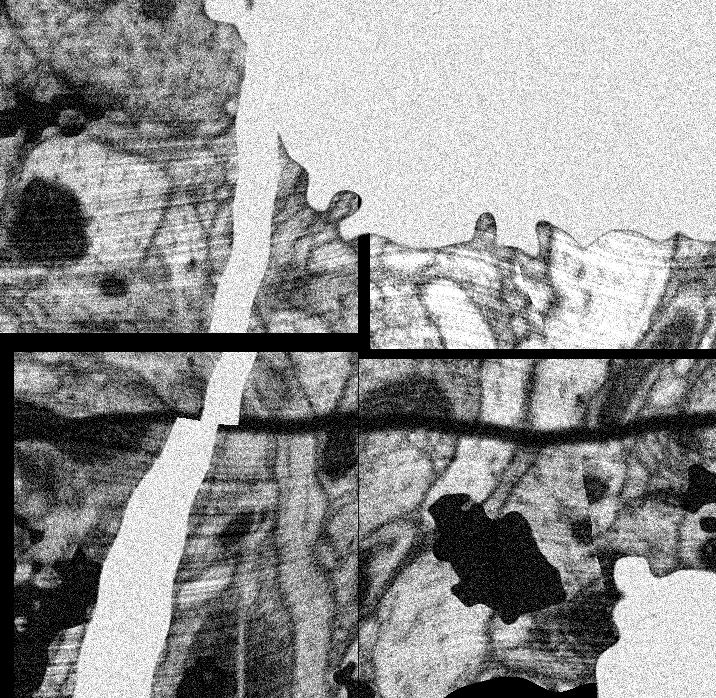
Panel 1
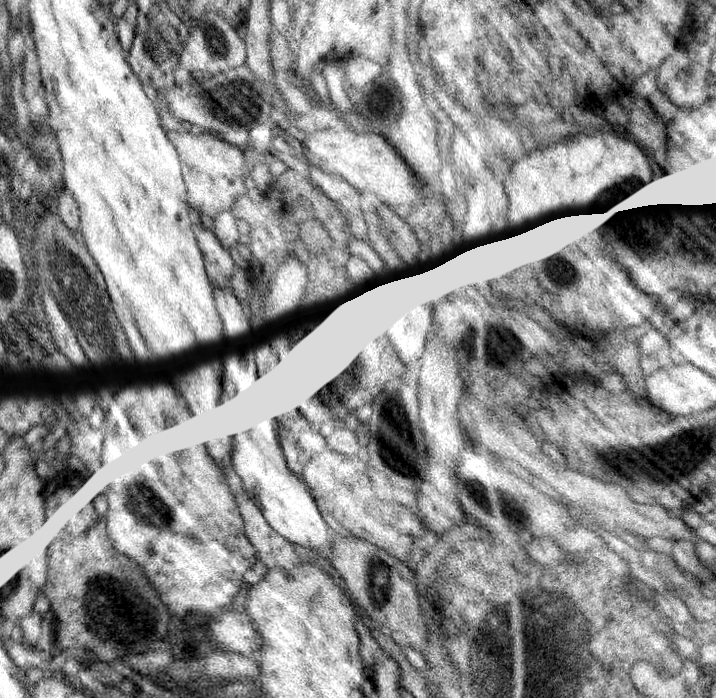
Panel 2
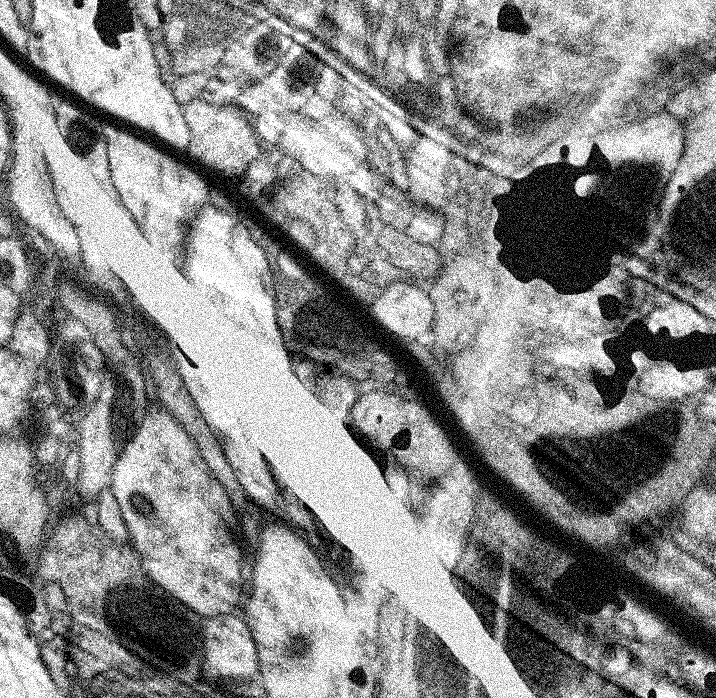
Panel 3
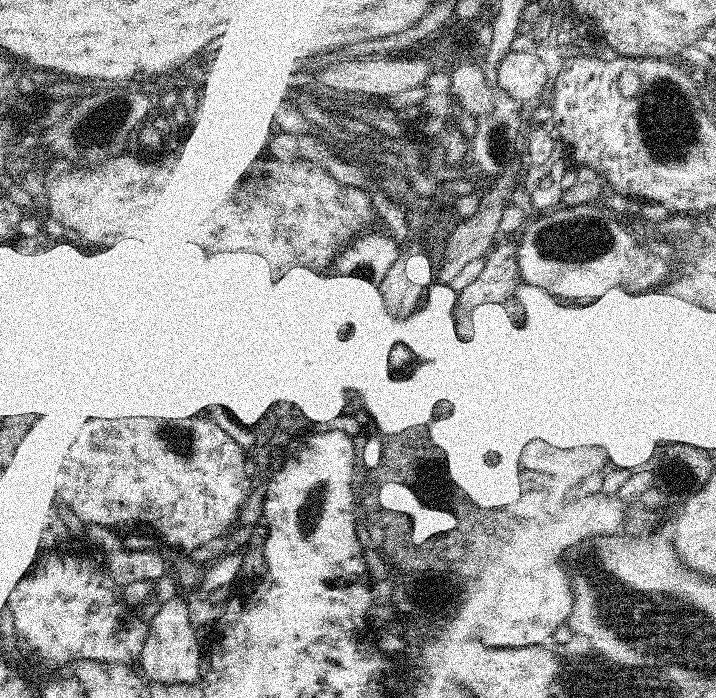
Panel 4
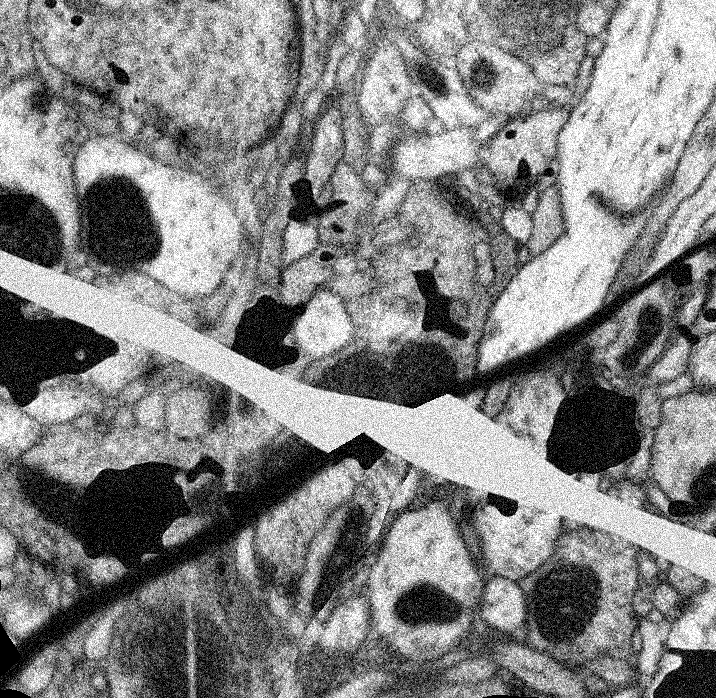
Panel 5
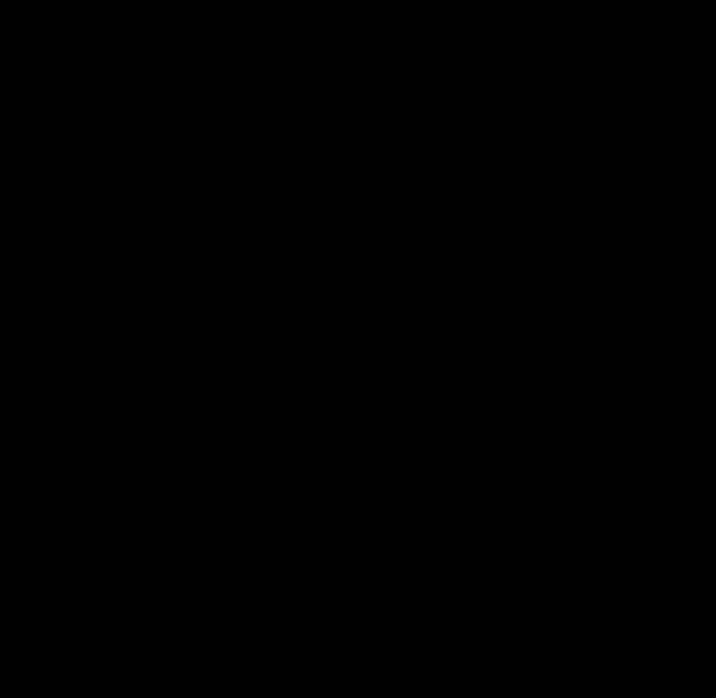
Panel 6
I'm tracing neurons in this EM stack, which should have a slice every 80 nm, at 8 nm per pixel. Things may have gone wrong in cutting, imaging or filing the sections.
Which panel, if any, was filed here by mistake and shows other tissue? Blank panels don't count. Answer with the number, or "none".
4

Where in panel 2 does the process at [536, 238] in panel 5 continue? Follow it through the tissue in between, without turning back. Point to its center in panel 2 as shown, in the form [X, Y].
[217, 264]

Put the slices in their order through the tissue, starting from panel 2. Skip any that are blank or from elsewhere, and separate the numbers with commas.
2, 1, 3, 5

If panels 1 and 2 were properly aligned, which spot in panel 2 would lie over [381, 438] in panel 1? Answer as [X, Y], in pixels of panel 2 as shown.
[349, 441]

